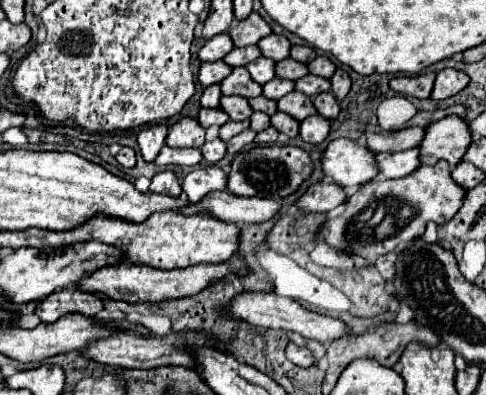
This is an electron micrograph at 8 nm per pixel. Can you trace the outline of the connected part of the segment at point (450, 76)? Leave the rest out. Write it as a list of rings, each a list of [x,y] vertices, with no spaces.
[[[442,69],[438,75],[436,75],[436,81],[434,81],[434,89],[432,89],[432,99],[448,99],[452,95],[456,95],[458,91],[462,91],[466,85],[468,85],[468,75],[458,71],[458,69]]]

